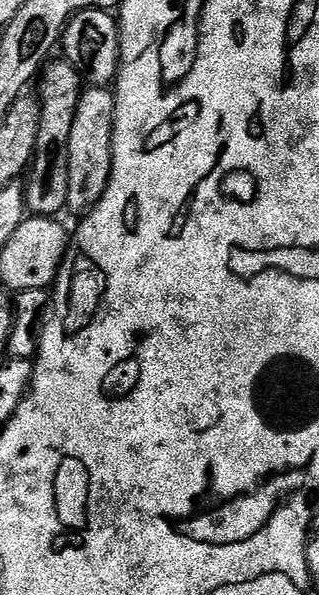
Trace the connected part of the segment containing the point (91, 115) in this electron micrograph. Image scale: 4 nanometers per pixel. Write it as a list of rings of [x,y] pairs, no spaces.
[[[89,86],[82,91],[75,122],[71,124],[71,138],[67,142],[69,193],[67,208],[71,213],[84,214],[103,198],[111,178],[113,165],[113,123],[117,97],[108,87]]]

